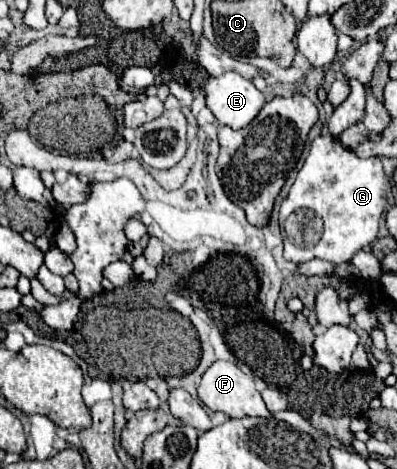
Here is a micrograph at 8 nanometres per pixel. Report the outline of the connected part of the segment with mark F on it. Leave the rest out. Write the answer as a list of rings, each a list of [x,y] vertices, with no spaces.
[[[216,360],[202,376],[202,382],[198,386],[198,398],[204,402],[210,410],[220,410],[230,418],[244,418],[244,416],[264,416],[268,418],[270,412],[260,396],[260,392],[254,386],[254,378],[250,374],[244,374],[236,364]]]

